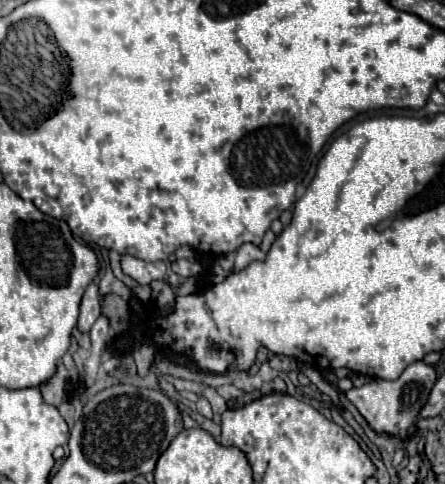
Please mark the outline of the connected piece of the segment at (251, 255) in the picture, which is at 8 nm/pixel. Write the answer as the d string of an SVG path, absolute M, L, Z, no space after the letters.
M242 244L238 250L236 250L236 264L234 264L234 270L242 270L246 268L250 262L256 262L256 260L264 260L266 254L254 246L254 244Z

